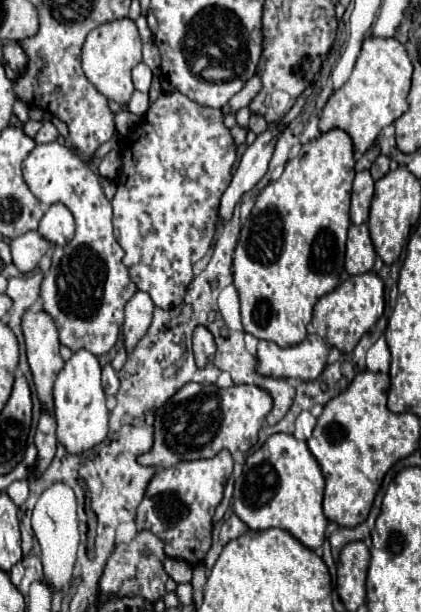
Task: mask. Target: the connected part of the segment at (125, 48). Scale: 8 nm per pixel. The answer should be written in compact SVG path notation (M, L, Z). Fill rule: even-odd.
M131 19L113 21L93 29L83 45L83 71L95 89L119 105L127 105L135 87L131 81L131 69L141 61L141 39Z

